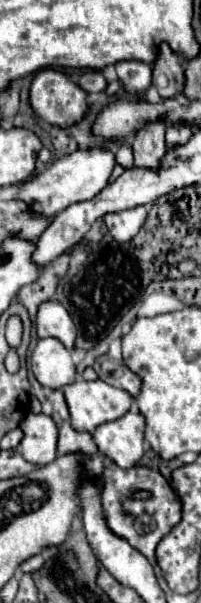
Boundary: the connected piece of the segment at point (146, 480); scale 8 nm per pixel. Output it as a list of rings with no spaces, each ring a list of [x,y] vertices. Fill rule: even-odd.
[[[108,463],[104,469],[104,487],[102,487],[102,507],[104,507],[104,517],[108,523],[108,529],[126,539],[134,549],[138,549],[154,569],[158,569],[156,563],[156,545],[158,541],[178,523],[180,519],[180,499],[176,499],[176,493],[172,491],[170,483],[154,469],[148,467],[130,467],[122,469],[116,467],[116,463]],[[136,491],[148,491],[148,499],[134,499],[126,493],[136,493]]]

